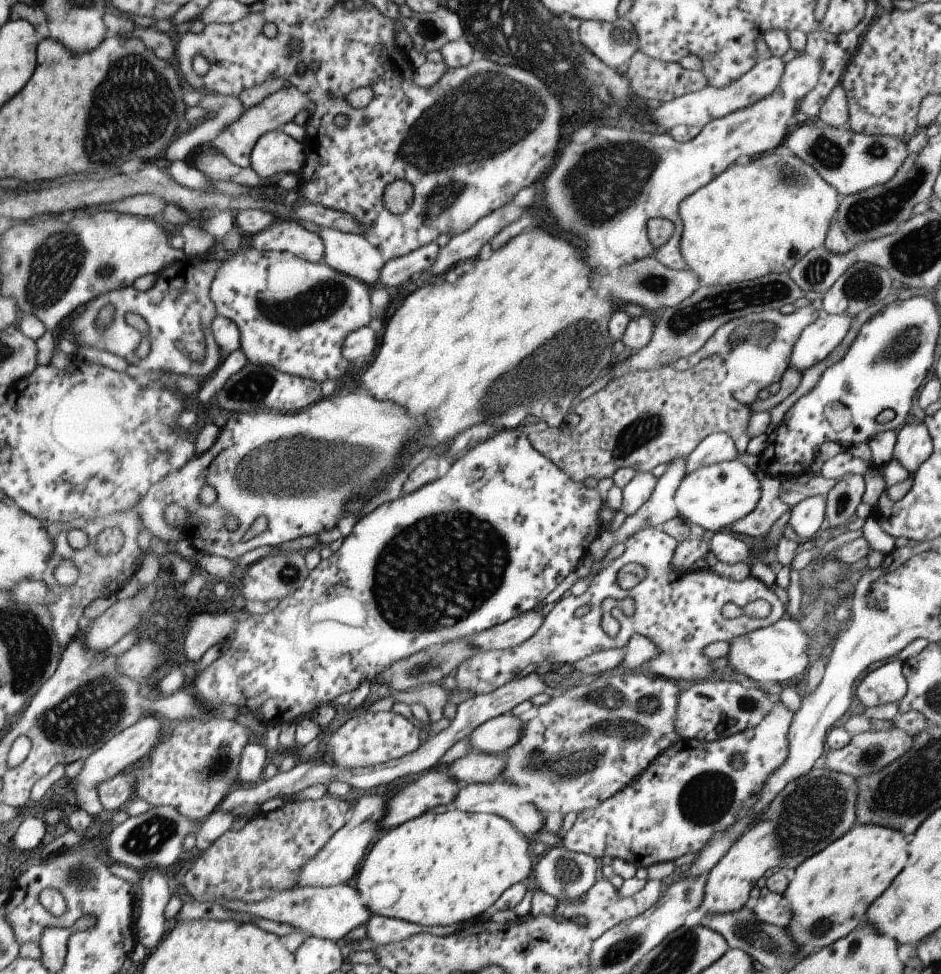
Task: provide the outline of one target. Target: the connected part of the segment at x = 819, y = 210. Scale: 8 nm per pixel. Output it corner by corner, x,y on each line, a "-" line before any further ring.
781,148
774,151
768,151
762,155
751,158
750,162
745,165
730,165
726,170
723,170
719,176
713,178
706,186
699,188
693,192
691,196
687,196
679,202
679,220
681,220
681,235
679,240
679,254
685,262
689,272
695,274
700,287
725,286
733,283
741,283
743,281
751,281
758,277
766,276
770,273
788,273
789,270
798,262
809,250
818,248
824,245
824,239
829,228
830,221
834,217
835,210
838,208
840,198
827,184
821,180
821,176
816,174
815,170
796,158
791,153
782,150

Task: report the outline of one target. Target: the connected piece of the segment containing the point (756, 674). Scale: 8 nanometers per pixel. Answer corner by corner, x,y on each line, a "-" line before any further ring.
787,616
781,618
773,625
767,626
767,628
753,630
748,634
733,638
729,641
729,650
727,650
725,658
727,658
727,665
735,670
735,672
743,674
743,676
755,682
762,684
779,684
780,682
787,682
787,680
791,681
791,678
797,680
803,678
812,662
813,655
810,652
810,647
807,646
807,634
805,634
805,631
799,626
796,617
792,618

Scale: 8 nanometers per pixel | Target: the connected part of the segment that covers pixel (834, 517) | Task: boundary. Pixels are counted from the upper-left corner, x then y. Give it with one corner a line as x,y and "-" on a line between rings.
845,474
824,496
827,522
832,527
843,526
854,519
856,506
861,503
865,482
863,475

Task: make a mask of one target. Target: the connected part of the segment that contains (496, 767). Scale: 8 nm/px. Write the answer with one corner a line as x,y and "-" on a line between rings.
467,752
466,756
453,762
447,771
460,785
493,783
505,766
505,758
489,754

